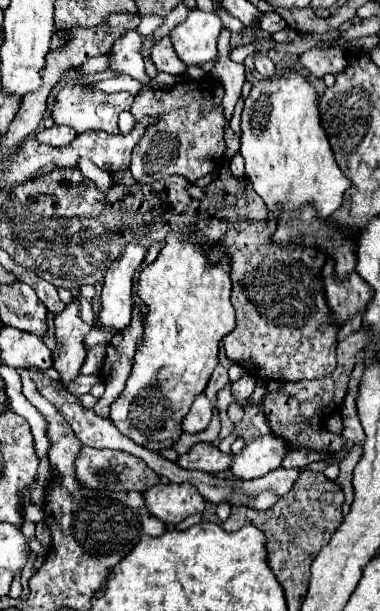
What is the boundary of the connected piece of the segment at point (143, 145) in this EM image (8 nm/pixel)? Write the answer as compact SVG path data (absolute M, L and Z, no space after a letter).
M183 81L169 89L143 89L130 109L136 121L144 116L161 117L135 145L129 171L137 183L155 183L167 175L181 175L187 181L215 173L225 155L223 141L223 87L219 81Z

